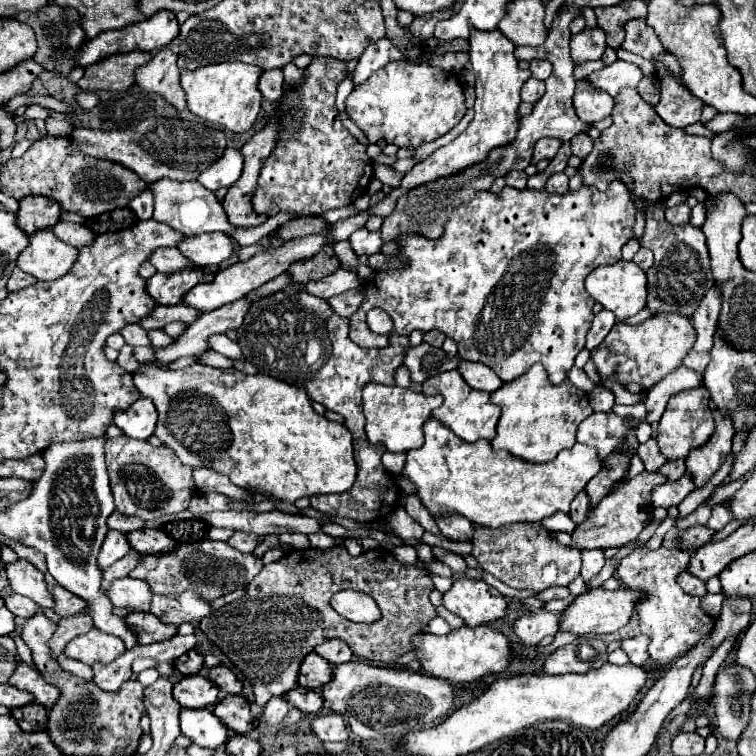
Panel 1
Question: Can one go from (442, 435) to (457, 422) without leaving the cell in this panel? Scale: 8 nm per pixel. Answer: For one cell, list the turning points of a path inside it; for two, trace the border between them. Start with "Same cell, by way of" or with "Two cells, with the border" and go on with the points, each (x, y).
Two cells, with the border (431, 416), (447, 424), (448, 428), (456, 436), (459, 436), (466, 442), (476, 442), (476, 440), (483, 439), (491, 441)

